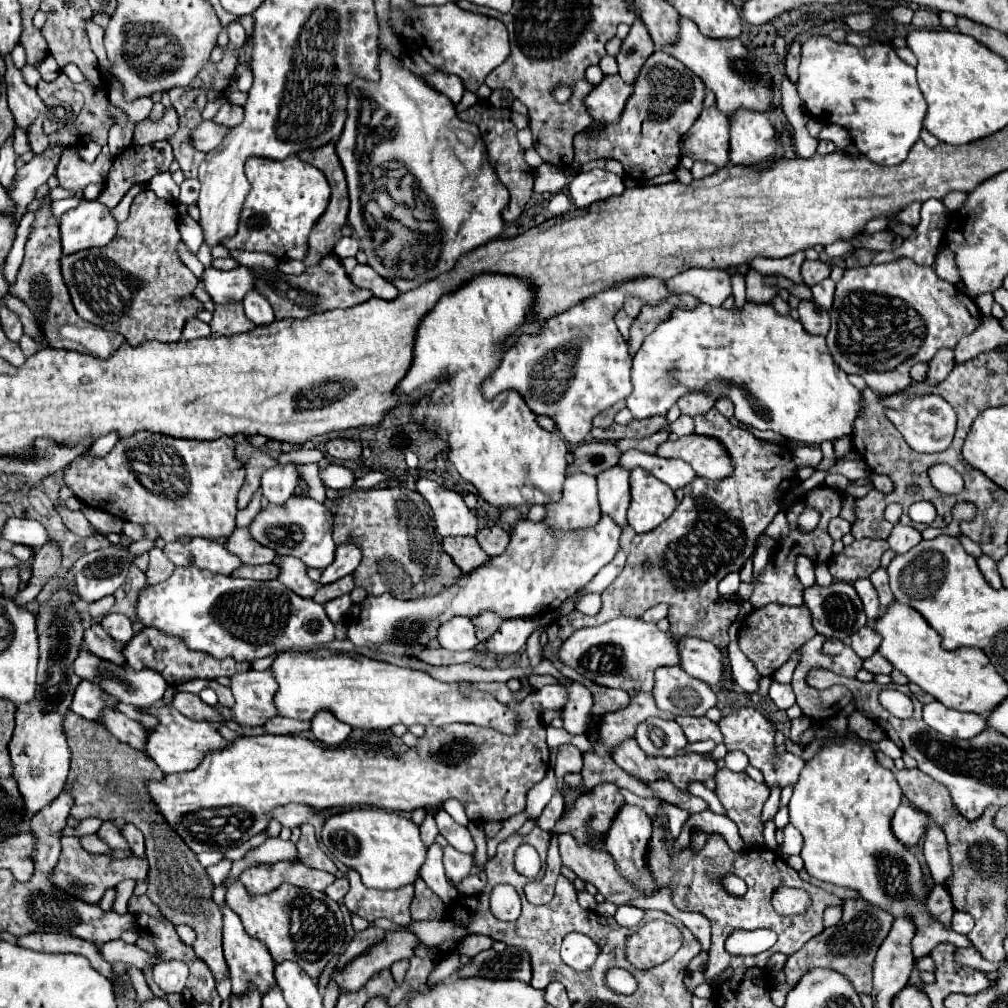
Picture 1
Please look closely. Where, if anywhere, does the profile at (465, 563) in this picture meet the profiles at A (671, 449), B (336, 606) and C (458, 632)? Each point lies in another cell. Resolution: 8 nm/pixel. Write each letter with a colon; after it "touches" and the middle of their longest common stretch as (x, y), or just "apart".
A: apart
B: apart
C: apart

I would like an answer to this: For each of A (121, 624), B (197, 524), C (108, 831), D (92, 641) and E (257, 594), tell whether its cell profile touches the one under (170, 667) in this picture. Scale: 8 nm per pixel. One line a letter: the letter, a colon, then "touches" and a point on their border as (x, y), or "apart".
A: touches (129, 640)
B: apart
C: apart
D: touches (124, 655)
E: touches (195, 649)

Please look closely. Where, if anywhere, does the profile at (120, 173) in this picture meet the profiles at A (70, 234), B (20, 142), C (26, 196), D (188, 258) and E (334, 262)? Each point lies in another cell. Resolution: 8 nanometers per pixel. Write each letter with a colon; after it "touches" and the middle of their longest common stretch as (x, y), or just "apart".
A: touches (103, 203)
B: apart
C: apart
D: apart
E: apart

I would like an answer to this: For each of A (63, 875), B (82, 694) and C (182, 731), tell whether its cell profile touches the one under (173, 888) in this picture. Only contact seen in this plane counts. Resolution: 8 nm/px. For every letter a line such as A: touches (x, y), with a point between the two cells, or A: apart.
A: touches (147, 867)
B: touches (86, 719)
C: touches (155, 763)

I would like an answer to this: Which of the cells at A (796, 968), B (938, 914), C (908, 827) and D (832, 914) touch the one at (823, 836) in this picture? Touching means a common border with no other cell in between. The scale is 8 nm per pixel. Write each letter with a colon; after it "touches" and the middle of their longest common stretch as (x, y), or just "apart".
A: touches (877, 906)
B: touches (931, 917)
C: touches (894, 834)
D: apart

